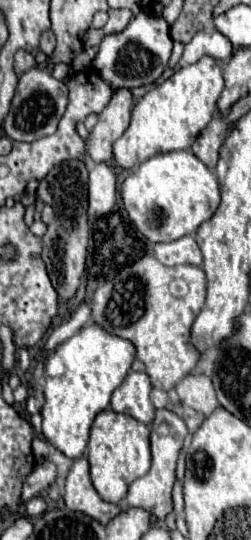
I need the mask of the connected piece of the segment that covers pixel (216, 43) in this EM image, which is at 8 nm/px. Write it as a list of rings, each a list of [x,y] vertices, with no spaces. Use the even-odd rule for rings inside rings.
[[[209,27],[193,35],[193,39],[185,45],[183,51],[183,63],[197,63],[203,55],[211,55],[215,59],[229,59],[231,57],[231,43],[225,35],[221,35],[217,29]]]

